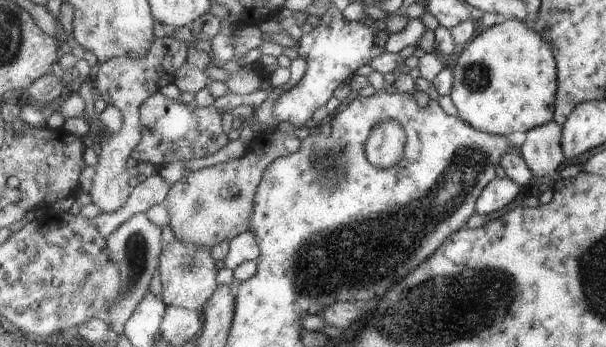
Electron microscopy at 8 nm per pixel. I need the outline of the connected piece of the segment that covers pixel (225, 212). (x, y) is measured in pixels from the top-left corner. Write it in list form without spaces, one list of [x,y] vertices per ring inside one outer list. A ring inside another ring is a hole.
[[[275,130],[271,138],[256,142],[255,149],[225,163],[195,170],[184,175],[165,200],[171,216],[171,228],[175,238],[196,246],[214,248],[224,240],[232,240],[239,234],[251,231],[254,200],[258,186],[262,184],[266,169],[279,158],[294,154],[302,148],[303,140],[287,130]]]

